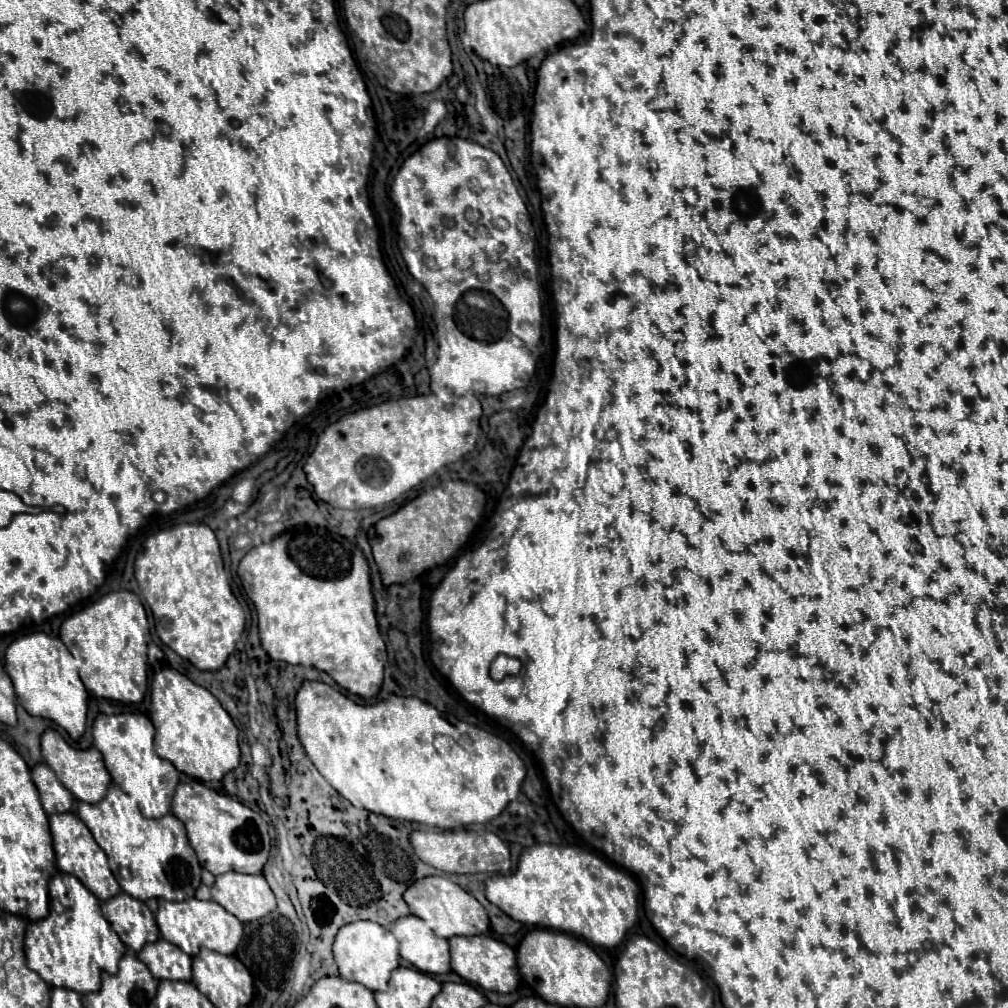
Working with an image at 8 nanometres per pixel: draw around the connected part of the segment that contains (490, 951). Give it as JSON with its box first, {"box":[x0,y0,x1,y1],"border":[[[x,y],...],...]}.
{"box":[449,935,519,993],"border":[[[475,935],[475,937],[451,937],[449,945],[451,945],[451,969],[465,981],[497,993],[511,993],[517,987],[519,971],[515,963],[515,951],[507,943],[497,941],[489,935]]]}

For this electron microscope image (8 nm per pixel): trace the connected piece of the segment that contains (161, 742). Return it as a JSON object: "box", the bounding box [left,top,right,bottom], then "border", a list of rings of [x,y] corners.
{"box":[149,667,239,783],"border":[[[163,667],[151,681],[149,717],[155,725],[155,751],[161,759],[171,761],[177,771],[209,783],[219,781],[239,765],[237,727],[221,703],[201,685],[173,667]]]}

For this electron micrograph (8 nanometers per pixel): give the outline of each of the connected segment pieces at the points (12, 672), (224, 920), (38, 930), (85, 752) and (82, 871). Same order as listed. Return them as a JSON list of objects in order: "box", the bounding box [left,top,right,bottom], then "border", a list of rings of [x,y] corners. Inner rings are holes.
[{"box":[5,632,87,739],"border":[[[36,632],[11,643],[5,653],[5,671],[23,707],[35,715],[61,725],[73,739],[84,734],[87,721],[87,689],[79,679],[79,659],[57,637]]]},{"box":[155,899,243,955],"border":[[[185,899],[185,901],[158,900],[158,909],[155,919],[161,937],[179,949],[183,949],[187,955],[197,955],[201,947],[207,947],[217,953],[233,955],[241,937],[243,937],[243,923],[229,913],[225,907],[221,907],[215,901],[201,901],[201,899]]]},{"box":[23,909,101,993],"border":[[[49,909],[49,915],[45,919],[29,921],[25,929],[25,939],[23,939],[23,951],[25,951],[27,967],[39,973],[41,979],[51,987],[65,987],[77,993],[91,993],[91,991],[101,989],[101,969],[93,965],[93,945],[89,945],[89,937],[85,937],[85,933],[81,933],[81,929],[73,925],[73,917],[69,917],[65,909],[61,909],[59,913],[55,909]]]},{"box":[41,729,111,803],"border":[[[45,729],[45,733],[41,735],[41,753],[43,753],[45,763],[57,773],[59,781],[75,795],[75,799],[85,801],[85,803],[97,803],[97,801],[101,801],[101,797],[105,797],[107,787],[111,783],[111,775],[105,769],[105,763],[103,763],[101,753],[95,747],[89,747],[89,749],[71,747],[61,737],[59,731]]]},{"box":[49,813,121,901],"border":[[[53,813],[49,817],[50,831],[53,835],[53,849],[56,857],[56,865],[63,873],[75,875],[97,899],[105,901],[121,891],[109,863],[105,851],[97,845],[87,825],[75,815],[75,813]]]}]

